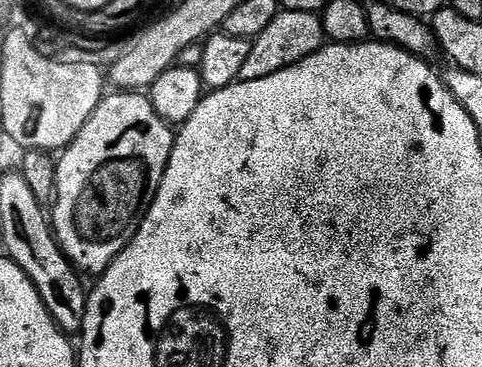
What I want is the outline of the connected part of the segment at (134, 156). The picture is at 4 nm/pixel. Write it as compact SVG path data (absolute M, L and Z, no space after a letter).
M111 92L104 97L91 119L81 128L71 145L58 155L55 168L55 211L50 211L51 225L63 255L80 271L98 276L133 240L139 231L161 180L167 171L177 134L153 108L150 97L139 92Z

